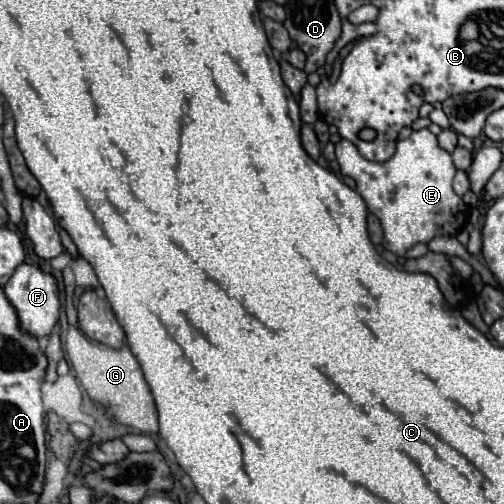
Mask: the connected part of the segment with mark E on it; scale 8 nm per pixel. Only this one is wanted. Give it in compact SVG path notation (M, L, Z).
M428 128L416 130L410 138L400 140L396 154L386 162L362 158L348 140L336 144L336 160L340 172L356 180L358 194L382 224L384 248L396 256L404 256L418 242L430 242L436 234L450 236L460 230L466 216L466 204L452 190L456 168L452 156L438 146L436 136Z

